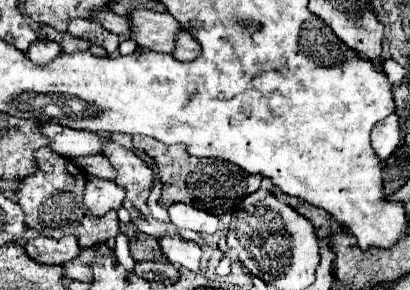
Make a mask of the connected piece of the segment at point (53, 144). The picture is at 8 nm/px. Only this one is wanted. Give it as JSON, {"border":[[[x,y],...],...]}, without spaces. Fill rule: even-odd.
{"border":[[[41,124],[43,136],[49,140],[49,148],[65,158],[77,158],[101,152],[101,140],[95,132],[73,130],[59,124]]]}

